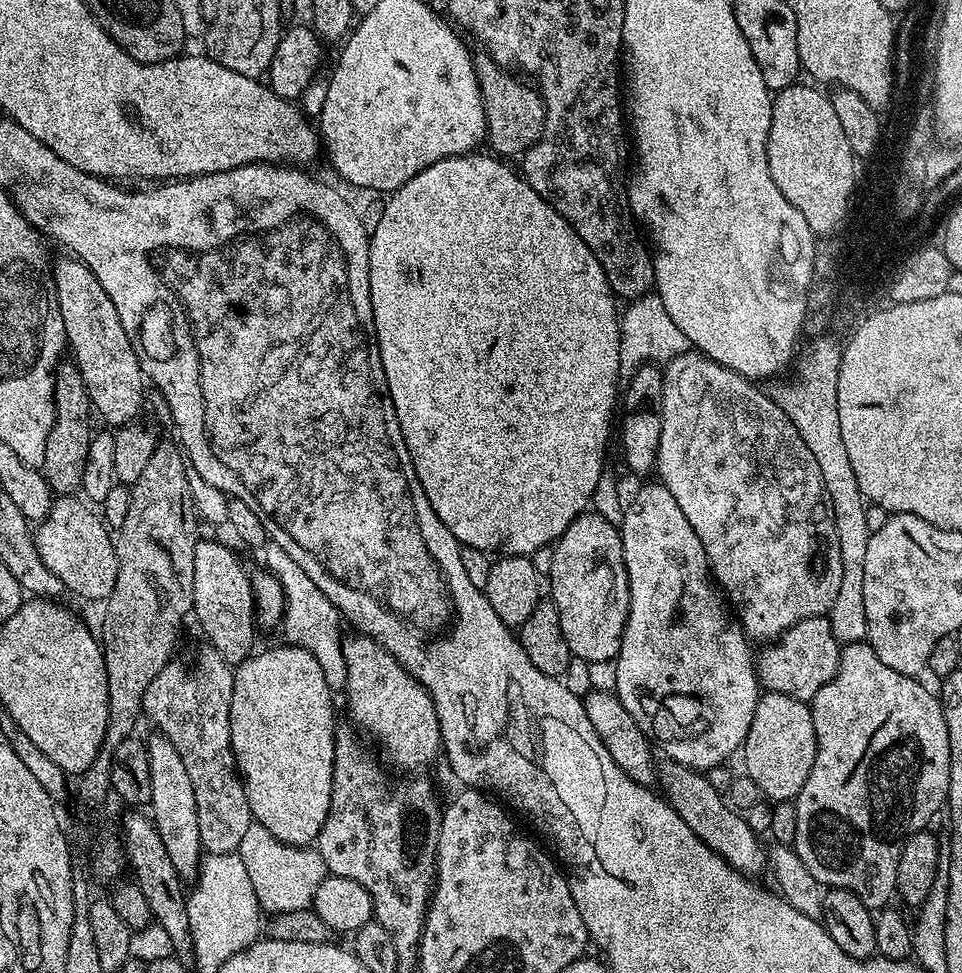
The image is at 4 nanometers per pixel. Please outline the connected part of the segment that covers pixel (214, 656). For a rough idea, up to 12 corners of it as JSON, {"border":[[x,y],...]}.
{"border":[[169,662],[143,715],[182,754],[205,853],[252,825],[230,742],[233,665]]}

